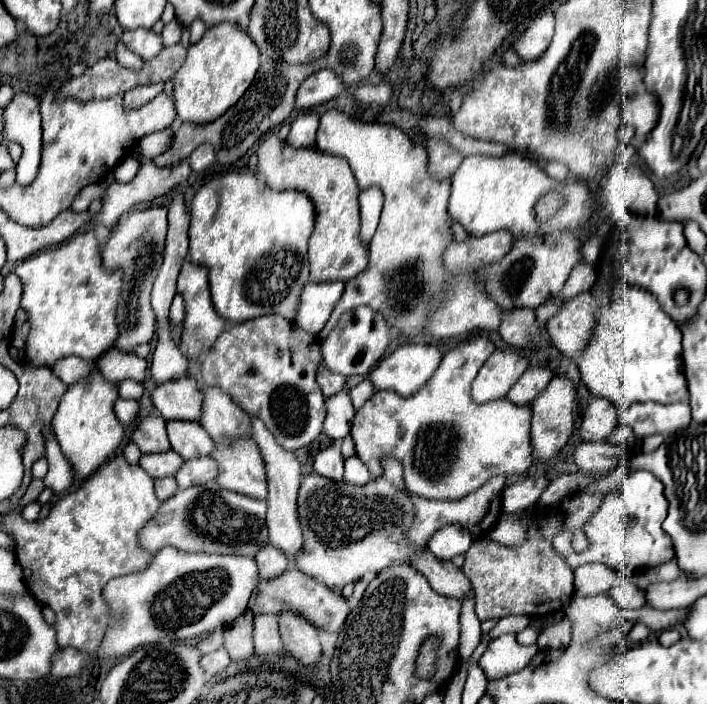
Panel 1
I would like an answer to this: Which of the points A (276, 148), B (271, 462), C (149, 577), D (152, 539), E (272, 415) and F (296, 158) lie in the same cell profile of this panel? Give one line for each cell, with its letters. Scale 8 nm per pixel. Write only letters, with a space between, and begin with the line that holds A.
A F
B
C
D
E

